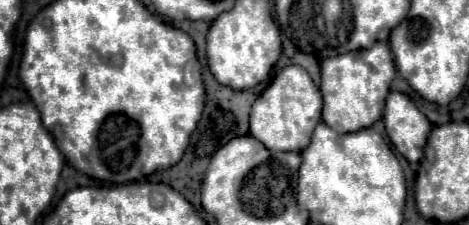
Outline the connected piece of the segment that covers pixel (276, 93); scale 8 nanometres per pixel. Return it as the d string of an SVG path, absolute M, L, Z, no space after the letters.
M302 66L282 68L272 84L252 104L250 112L250 134L260 140L268 150L304 150L308 146L316 124L320 122L322 94L312 82L310 74Z

